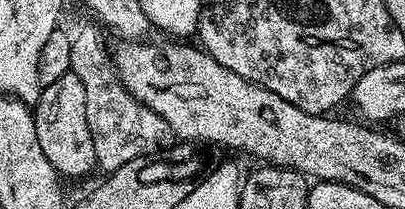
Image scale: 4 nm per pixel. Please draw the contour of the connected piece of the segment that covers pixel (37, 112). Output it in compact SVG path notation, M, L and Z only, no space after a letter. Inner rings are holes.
M68 70L62 77L43 86L42 96L33 104L32 112L43 155L61 175L86 175L96 167L96 149L92 145L92 133L88 129L88 113L84 101L84 81Z

